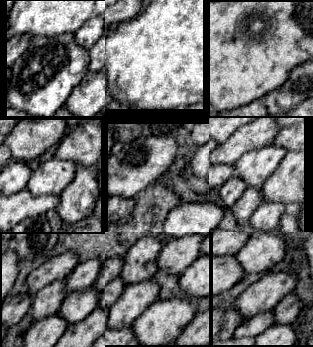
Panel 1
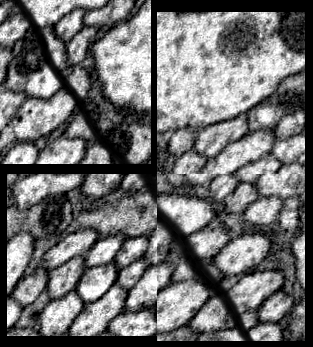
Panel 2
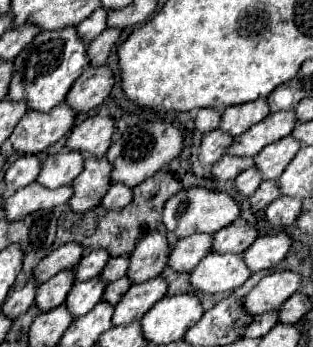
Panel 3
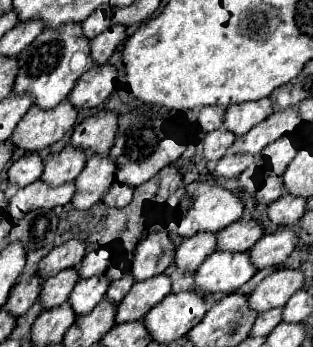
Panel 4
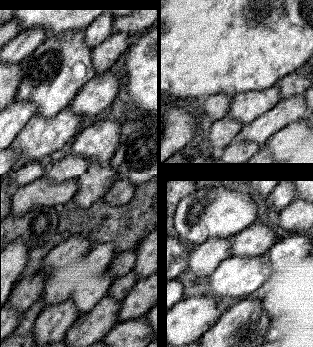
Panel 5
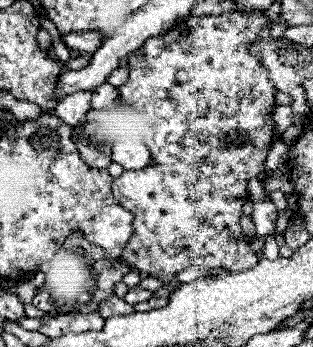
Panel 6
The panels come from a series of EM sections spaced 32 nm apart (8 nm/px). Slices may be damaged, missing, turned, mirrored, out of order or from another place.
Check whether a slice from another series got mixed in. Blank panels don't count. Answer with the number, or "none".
6

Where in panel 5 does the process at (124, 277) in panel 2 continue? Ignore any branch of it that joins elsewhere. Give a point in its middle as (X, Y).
(124, 285)

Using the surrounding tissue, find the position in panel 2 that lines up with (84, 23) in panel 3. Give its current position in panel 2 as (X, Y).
(65, 20)

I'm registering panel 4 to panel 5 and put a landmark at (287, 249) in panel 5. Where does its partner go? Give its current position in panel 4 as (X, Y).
(277, 242)

